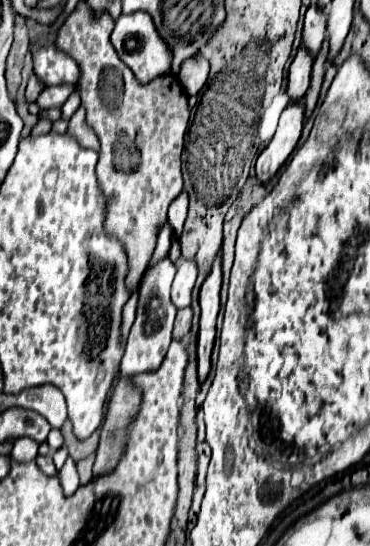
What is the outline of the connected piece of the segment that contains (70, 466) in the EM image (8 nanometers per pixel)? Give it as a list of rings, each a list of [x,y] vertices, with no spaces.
[[[67,459],[65,467],[61,469],[59,481],[61,481],[61,487],[63,487],[65,497],[69,497],[69,495],[73,495],[77,491],[77,487],[79,487],[79,475],[77,475],[77,469],[75,469],[73,459]]]

